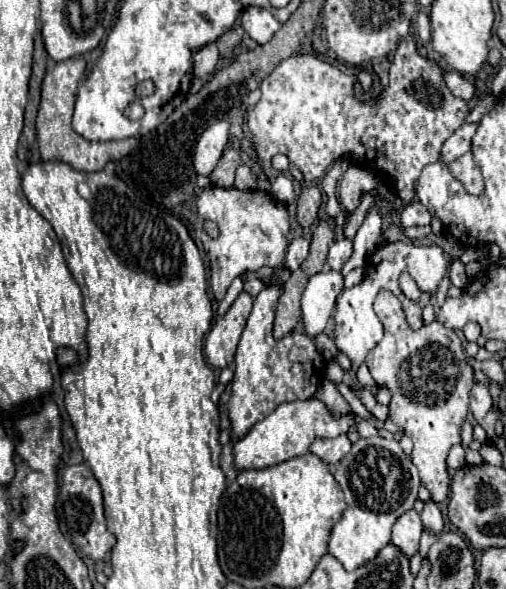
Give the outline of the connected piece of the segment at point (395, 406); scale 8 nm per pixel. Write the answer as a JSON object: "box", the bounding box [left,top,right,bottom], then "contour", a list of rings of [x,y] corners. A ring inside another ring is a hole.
{"box":[366,291,474,503],"contour":[[[390,291],[378,293],[374,311],[384,325],[384,339],[368,353],[366,365],[374,381],[392,391],[388,417],[412,439],[412,463],[418,467],[432,501],[442,503],[450,489],[446,455],[452,445],[460,443],[460,427],[468,413],[468,395],[474,385],[474,371],[462,351],[460,337],[452,329],[432,321],[430,325],[422,325],[418,331],[412,331],[406,323],[400,301]]]}

